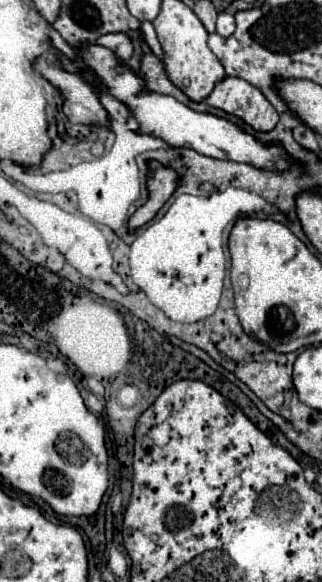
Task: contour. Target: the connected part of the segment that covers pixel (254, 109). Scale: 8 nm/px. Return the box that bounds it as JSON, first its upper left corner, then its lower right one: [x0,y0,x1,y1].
[205,77,279,131]

